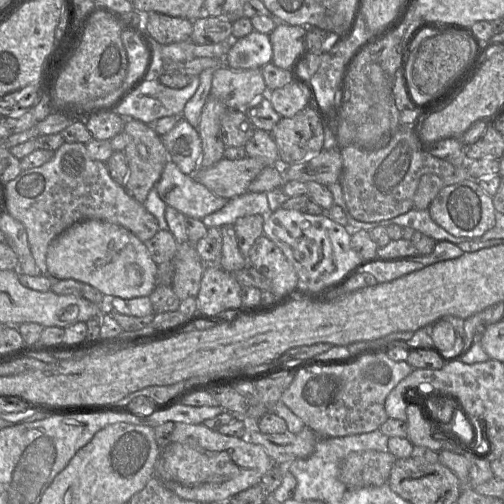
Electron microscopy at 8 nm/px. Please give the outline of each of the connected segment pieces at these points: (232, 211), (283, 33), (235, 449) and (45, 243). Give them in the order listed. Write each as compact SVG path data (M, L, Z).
M247 191L243 195L229 199L220 210L202 218L202 222L207 228L221 228L227 224L233 225L240 217L269 213L271 212L267 192Z
M279 23L269 33L273 56L271 62L277 67L289 69L304 54L304 36L307 29L303 26Z
M175 423L170 443L160 449L153 477L182 499L225 503L233 495L259 484L272 464L260 445L222 435L203 424Z
M64 142L54 152L51 160L39 167L23 170L15 179L6 183L6 190L7 212L25 227L29 247L41 275L49 275L46 264L49 244L76 222L101 220L118 224L130 230L143 243L151 239L160 230L155 216L145 208L143 203L131 197L123 186L112 179L105 162L89 157L84 143Z

